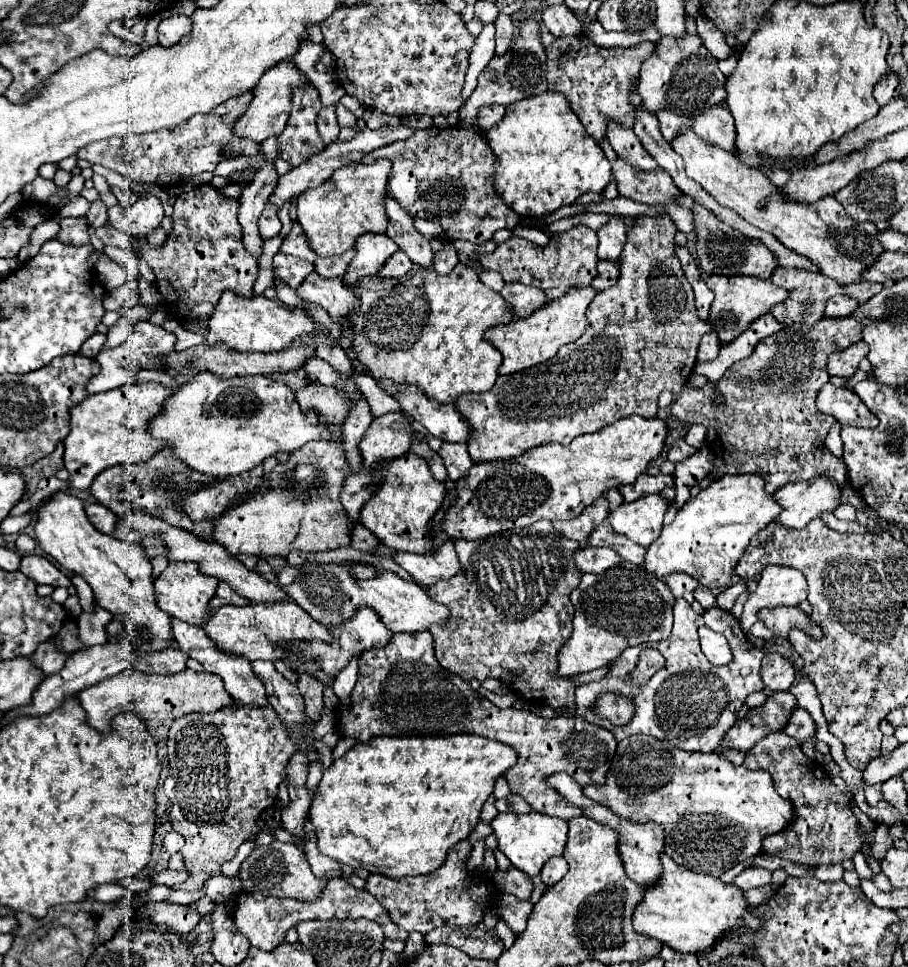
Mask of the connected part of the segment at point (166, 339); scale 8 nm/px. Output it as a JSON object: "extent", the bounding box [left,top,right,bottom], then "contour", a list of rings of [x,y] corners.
{"extent":[88,321,176,393],"contour":[[[150,321],[136,323],[132,335],[120,347],[110,349],[110,351],[102,351],[96,357],[98,363],[102,365],[102,369],[100,369],[100,373],[94,379],[90,379],[88,393],[102,393],[102,391],[110,391],[114,387],[132,383],[134,377],[136,377],[136,371],[140,367],[162,371],[162,363],[158,363],[158,359],[162,359],[162,355],[166,355],[166,351],[174,351],[174,345],[176,345],[176,335],[168,333],[164,327],[154,325]]]}

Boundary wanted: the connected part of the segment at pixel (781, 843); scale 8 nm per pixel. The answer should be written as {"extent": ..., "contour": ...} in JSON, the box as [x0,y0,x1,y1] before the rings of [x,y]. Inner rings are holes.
{"extent":[748,731,862,867],"contour":[[[774,731],[766,739],[758,741],[748,753],[748,761],[764,761],[762,769],[766,769],[772,779],[774,787],[780,797],[792,801],[794,819],[774,835],[768,835],[762,841],[762,851],[766,855],[776,855],[780,859],[806,865],[806,867],[820,867],[842,863],[844,859],[854,857],[862,849],[862,835],[860,835],[860,821],[852,811],[854,791],[846,789],[840,791],[830,775],[812,759],[808,759],[800,743],[786,735],[784,731]]]}

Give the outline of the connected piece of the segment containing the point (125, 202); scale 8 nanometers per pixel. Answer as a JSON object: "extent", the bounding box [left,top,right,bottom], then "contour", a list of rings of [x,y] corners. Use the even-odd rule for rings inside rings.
{"extent":[110,185,138,209],"contour":[[[110,185],[110,191],[118,197],[118,201],[120,201],[120,205],[122,205],[124,209],[128,209],[134,201],[138,201],[138,195],[132,193],[132,191],[128,191],[128,189],[122,189],[122,187],[116,187],[116,185]]]}

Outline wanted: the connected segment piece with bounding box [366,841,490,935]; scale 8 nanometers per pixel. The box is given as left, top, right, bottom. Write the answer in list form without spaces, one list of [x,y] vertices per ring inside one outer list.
[[[462,841],[452,847],[452,851],[446,855],[446,863],[442,863],[438,871],[432,871],[430,875],[418,875],[406,879],[388,879],[378,873],[372,873],[368,877],[366,891],[370,891],[378,899],[378,903],[388,911],[390,919],[406,931],[420,931],[426,935],[432,929],[444,925],[470,927],[482,921],[484,909],[490,903],[490,891],[484,875],[466,873],[468,855],[470,855],[470,843]]]

